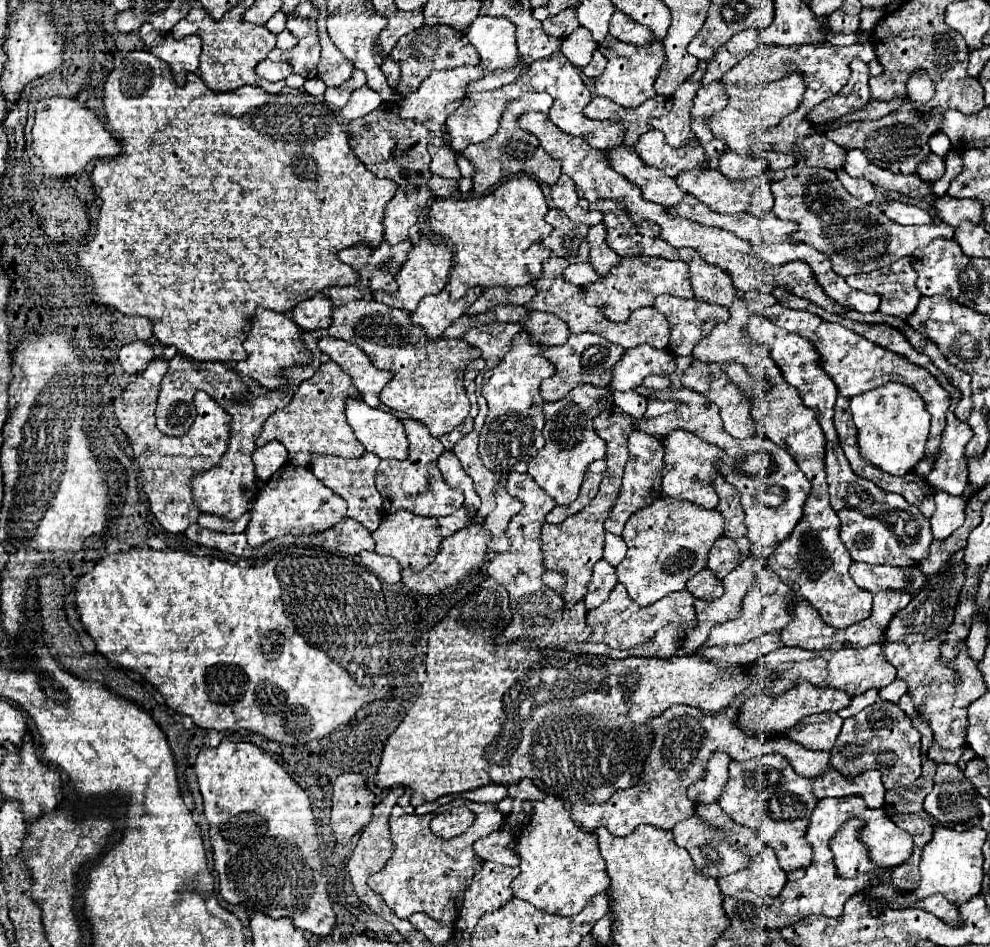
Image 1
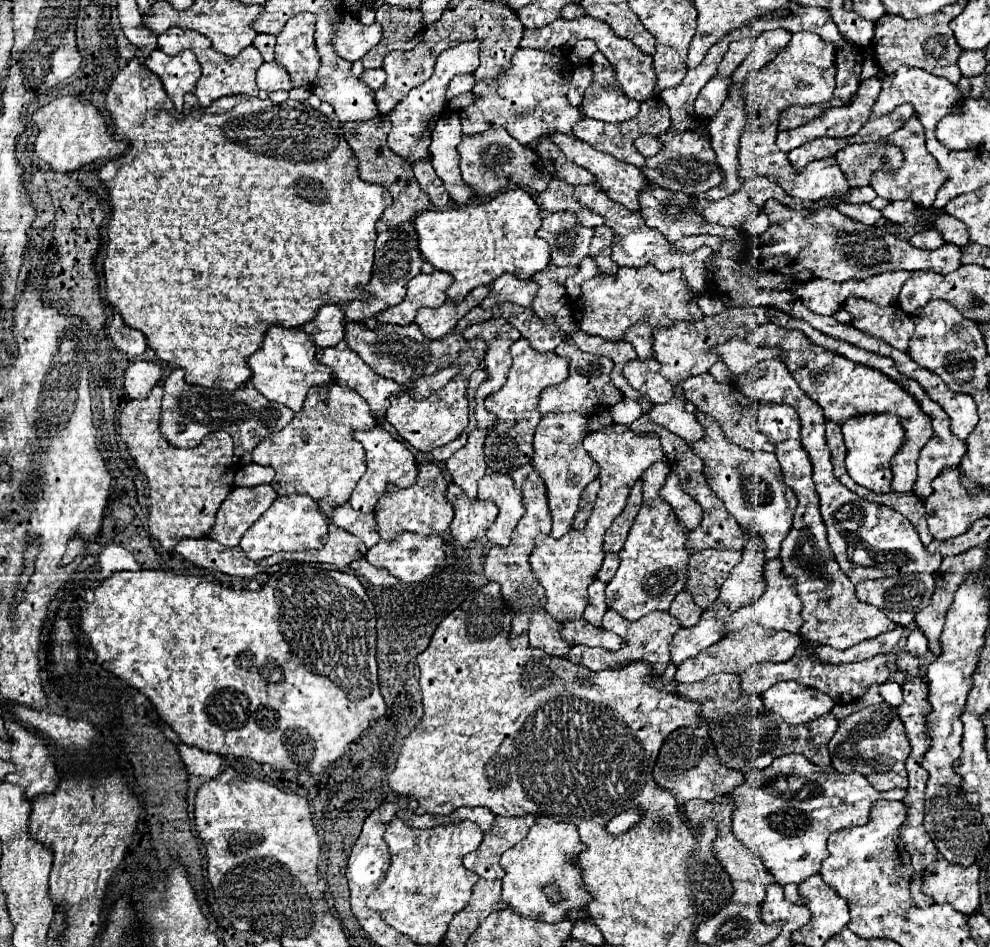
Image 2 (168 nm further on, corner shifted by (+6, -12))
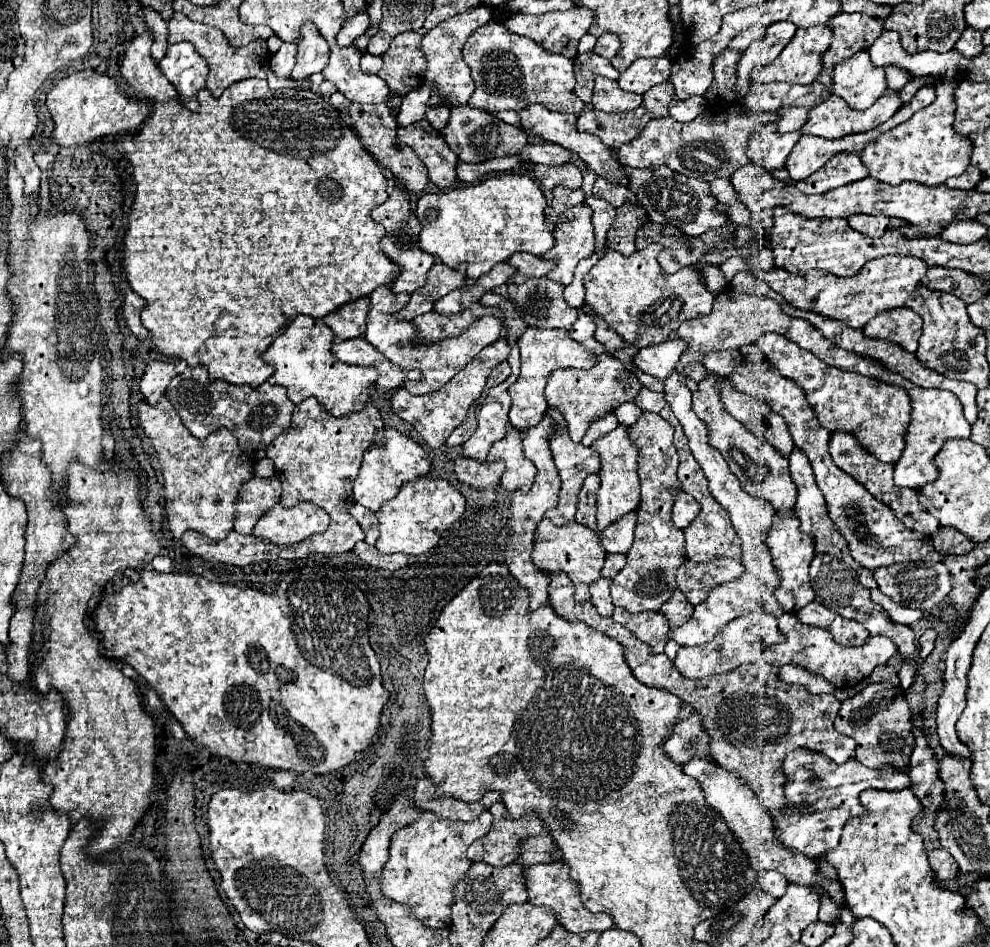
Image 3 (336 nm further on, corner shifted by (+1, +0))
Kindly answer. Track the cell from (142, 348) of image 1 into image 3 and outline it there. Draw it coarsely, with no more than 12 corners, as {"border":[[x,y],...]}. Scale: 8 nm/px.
{"border":[[151,362],[141,378],[141,394],[157,404],[177,370]]}

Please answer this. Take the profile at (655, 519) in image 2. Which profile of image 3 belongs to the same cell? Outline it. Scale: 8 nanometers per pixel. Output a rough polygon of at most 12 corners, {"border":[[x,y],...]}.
{"border":[[643,412],[641,502],[615,606],[657,612],[687,560],[673,426]]}

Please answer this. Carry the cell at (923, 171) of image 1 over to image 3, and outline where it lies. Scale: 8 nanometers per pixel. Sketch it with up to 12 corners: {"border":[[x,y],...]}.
{"border":[[955,82],[937,100],[869,142],[871,176],[945,184],[973,144],[953,130]]}

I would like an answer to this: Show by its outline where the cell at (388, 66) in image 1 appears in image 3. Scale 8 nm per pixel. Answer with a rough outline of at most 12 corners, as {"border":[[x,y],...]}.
{"border":[[363,54],[361,70],[377,74],[383,66],[381,56]]}

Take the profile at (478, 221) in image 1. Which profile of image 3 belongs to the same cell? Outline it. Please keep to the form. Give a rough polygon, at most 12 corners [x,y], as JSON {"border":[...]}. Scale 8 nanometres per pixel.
{"border":[[513,172],[415,210],[419,244],[477,280],[555,244],[541,188]]}

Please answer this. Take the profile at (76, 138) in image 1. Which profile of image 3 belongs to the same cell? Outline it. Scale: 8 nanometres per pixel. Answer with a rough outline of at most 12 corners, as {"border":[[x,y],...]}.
{"border":[[81,70],[47,108],[59,146],[135,130],[151,106]]}

